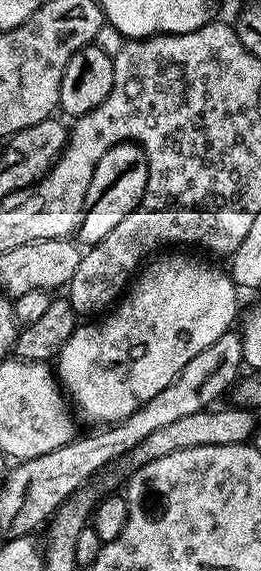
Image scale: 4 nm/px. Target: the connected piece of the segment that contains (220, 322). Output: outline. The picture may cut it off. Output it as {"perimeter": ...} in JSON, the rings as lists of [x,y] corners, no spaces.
{"perimeter":[[[186,253],[162,256],[164,255],[155,256],[137,274],[124,299],[119,300],[110,313],[115,312],[111,317],[103,316],[98,319],[103,321],[98,321],[95,325],[79,324],[56,354],[56,376],[73,408],[79,414],[82,412],[88,420],[99,421],[99,426],[109,427],[131,417],[139,407],[160,395],[164,387],[171,385],[191,359],[216,343],[222,335],[231,332],[233,325],[230,324],[239,320],[240,290],[223,266],[221,269],[218,265],[209,265]]]}

